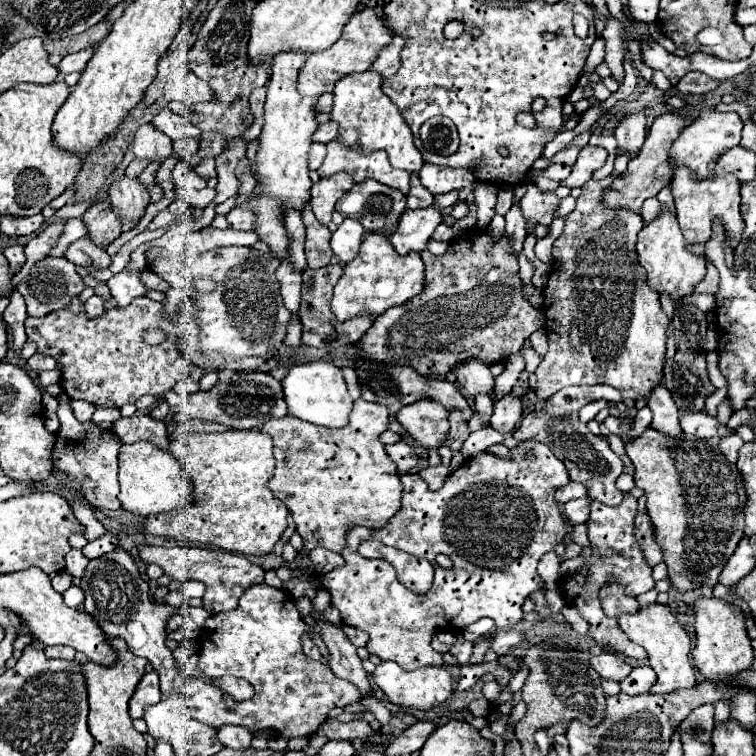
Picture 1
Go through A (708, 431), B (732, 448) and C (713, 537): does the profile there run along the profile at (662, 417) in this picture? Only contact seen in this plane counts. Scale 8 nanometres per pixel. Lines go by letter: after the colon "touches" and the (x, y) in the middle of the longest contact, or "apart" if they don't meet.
A: touches (681, 425)
B: apart
C: touches (664, 433)

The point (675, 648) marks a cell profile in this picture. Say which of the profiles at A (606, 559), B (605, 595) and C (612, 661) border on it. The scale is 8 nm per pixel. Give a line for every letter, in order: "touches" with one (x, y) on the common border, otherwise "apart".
A: touches (630, 640)
B: touches (629, 613)
C: apart

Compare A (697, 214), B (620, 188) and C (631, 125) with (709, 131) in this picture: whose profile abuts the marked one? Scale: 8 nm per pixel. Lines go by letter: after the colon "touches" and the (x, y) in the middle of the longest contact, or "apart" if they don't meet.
A: touches (691, 172)
B: touches (670, 148)
C: apart

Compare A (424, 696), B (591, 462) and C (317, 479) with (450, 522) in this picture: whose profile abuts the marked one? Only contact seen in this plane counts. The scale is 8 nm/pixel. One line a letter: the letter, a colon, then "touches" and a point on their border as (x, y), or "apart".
A: touches (413, 669)
B: touches (553, 452)
C: touches (384, 524)

